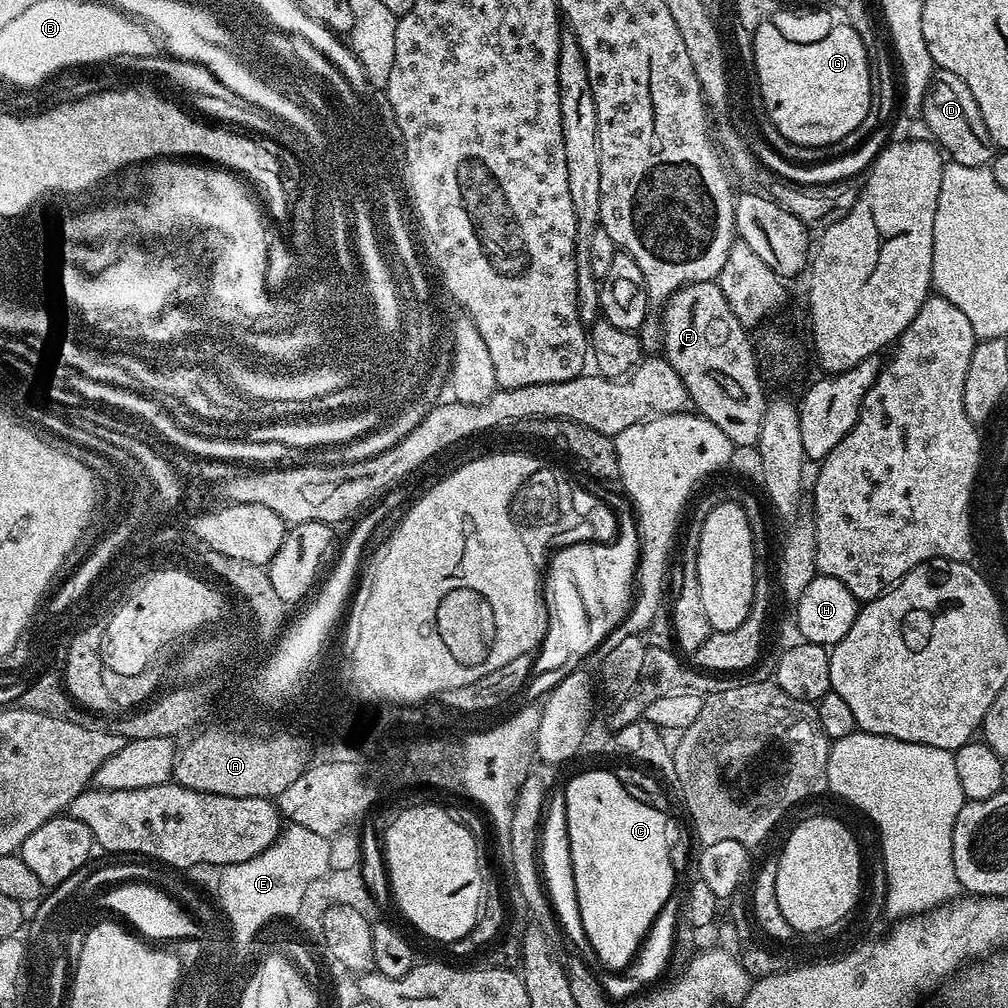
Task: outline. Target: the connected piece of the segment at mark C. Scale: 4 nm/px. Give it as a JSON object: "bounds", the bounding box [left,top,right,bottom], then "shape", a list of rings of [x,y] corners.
{"bounds":[562,771,676,969],"shape":[[[615,771],[580,772],[562,788],[566,798],[568,841],[572,855],[572,873],[582,914],[582,926],[597,961],[608,968],[627,969],[636,958],[636,951],[650,930],[664,903],[674,895],[676,872],[672,869],[672,852],[668,849],[668,816],[638,802],[622,786]]]}

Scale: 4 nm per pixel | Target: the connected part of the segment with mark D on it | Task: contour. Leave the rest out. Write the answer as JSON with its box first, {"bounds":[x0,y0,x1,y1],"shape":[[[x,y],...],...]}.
{"bounds":[923,71,994,168],"shape":[[[942,71],[935,73],[932,87],[924,98],[923,116],[924,124],[928,127],[927,135],[947,153],[951,163],[975,168],[991,165],[994,145],[990,130],[986,130],[986,122],[982,122],[982,110],[978,110],[978,102],[974,102],[970,86],[966,86],[966,82],[958,78],[958,74]]]}

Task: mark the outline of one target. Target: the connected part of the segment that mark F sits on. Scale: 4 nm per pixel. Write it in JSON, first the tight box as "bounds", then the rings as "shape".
{"bounds":[660,280,768,447],"shape":[[[707,280],[686,284],[672,295],[662,308],[660,325],[663,330],[664,359],[679,375],[695,411],[714,422],[737,446],[753,447],[761,434],[761,426],[768,403],[758,374],[758,356],[748,336],[749,331],[734,314],[717,281]]]}

